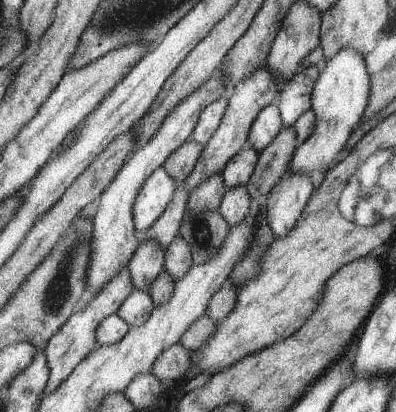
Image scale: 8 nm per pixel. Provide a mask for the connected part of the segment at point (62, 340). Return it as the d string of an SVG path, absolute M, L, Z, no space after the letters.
M126 268L122 273L118 273L118 277L112 277L112 279L110 279L110 283L102 289L102 293L98 293L98 297L94 297L94 301L90 301L86 307L83 307L81 304L78 311L66 321L66 325L50 339L45 349L50 366L49 384L45 389L46 394L50 395L53 391L56 391L56 389L76 371L76 367L78 367L86 357L90 357L90 353L94 353L94 351L98 349L96 331L98 331L100 322L104 321L106 317L110 317L110 315L118 314L120 307L122 307L124 301L132 295L134 288L132 271Z

